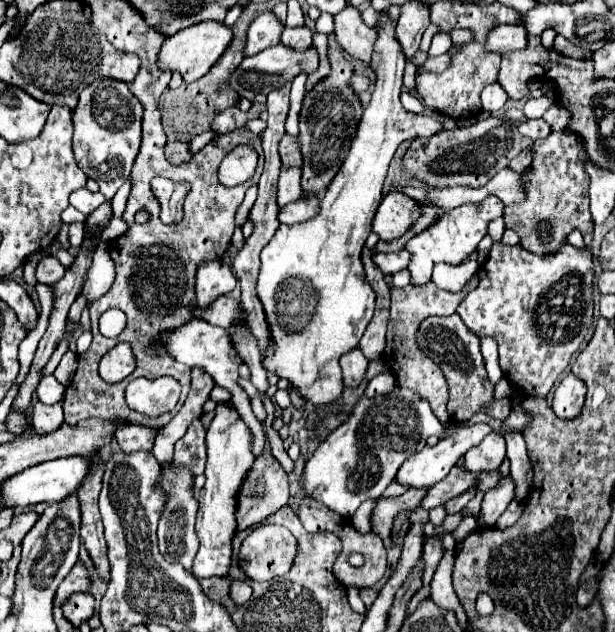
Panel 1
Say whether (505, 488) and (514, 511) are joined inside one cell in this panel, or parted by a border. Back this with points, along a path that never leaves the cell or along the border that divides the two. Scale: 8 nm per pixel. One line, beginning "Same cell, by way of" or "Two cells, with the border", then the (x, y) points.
Two cells, with the border (495, 528), (496, 521), (500, 518), (500, 515), (502, 515), (502, 513), (504, 513), (504, 511), (508, 508), (510, 502), (514, 499)

